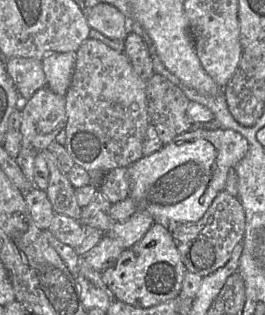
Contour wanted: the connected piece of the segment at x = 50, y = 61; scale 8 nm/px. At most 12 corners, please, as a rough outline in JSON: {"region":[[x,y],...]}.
{"region":[[50,52],[43,58],[47,86],[66,95],[75,52]]}

